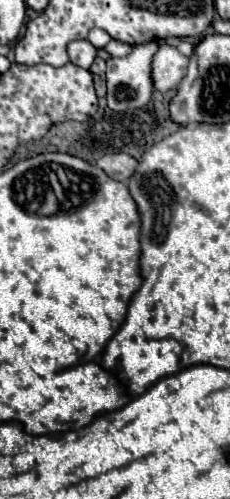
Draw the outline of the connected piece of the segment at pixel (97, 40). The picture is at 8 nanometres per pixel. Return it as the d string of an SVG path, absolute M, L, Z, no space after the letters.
M92 29L90 35L88 35L88 41L90 41L94 47L104 49L104 47L110 43L110 35L108 35L106 31L102 31L102 29Z

